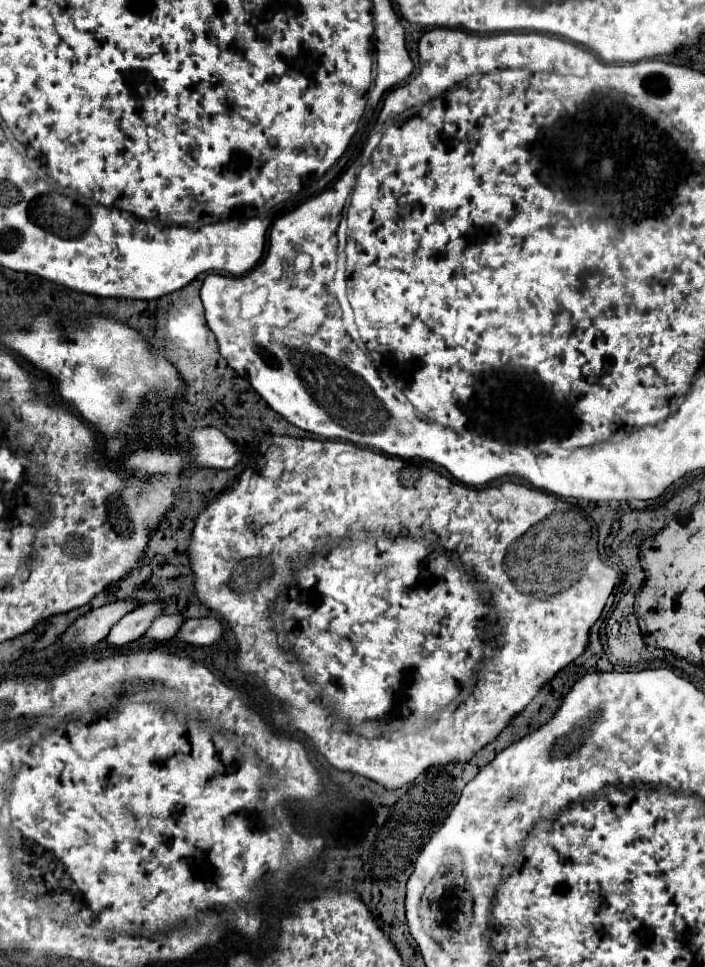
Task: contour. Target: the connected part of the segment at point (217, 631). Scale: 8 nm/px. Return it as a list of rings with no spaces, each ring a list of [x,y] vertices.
[[[214,617],[188,619],[176,637],[194,645],[212,645],[222,637],[222,623]]]

